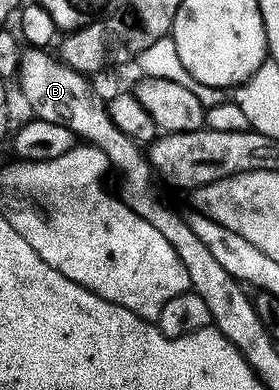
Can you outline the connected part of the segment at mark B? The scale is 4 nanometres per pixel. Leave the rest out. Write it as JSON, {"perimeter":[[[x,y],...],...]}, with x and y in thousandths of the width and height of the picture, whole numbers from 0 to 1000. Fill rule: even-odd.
{"perimeter":[[[100,121],[79,131],[61,213],[86,256],[111,269],[122,300],[247,328],[283,359],[323,369],[344,385],[376,390],[387,418],[427,433],[459,477],[498,508],[541,508],[556,497],[563,446],[545,433],[516,377],[405,318],[384,282],[384,262],[333,226],[308,192],[237,169],[151,121]]]}

